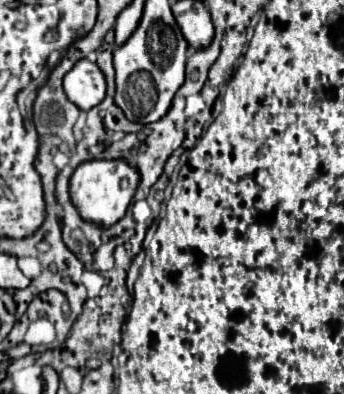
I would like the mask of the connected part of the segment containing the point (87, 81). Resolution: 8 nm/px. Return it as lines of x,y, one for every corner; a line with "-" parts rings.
86,58
78,60
78,64
74,64
74,68
64,76
64,92
78,108
94,108
106,96
106,80
102,70

